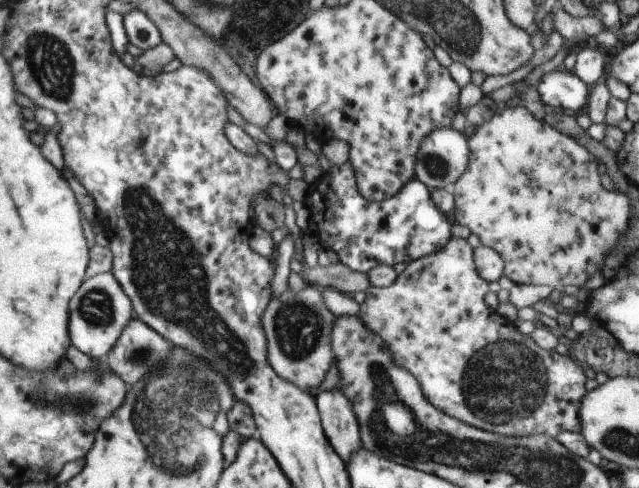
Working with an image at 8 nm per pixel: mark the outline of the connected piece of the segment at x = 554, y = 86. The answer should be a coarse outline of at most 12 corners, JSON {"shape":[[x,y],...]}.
{"shape":[[562,67],[541,75],[544,105],[577,115],[587,84]]}

